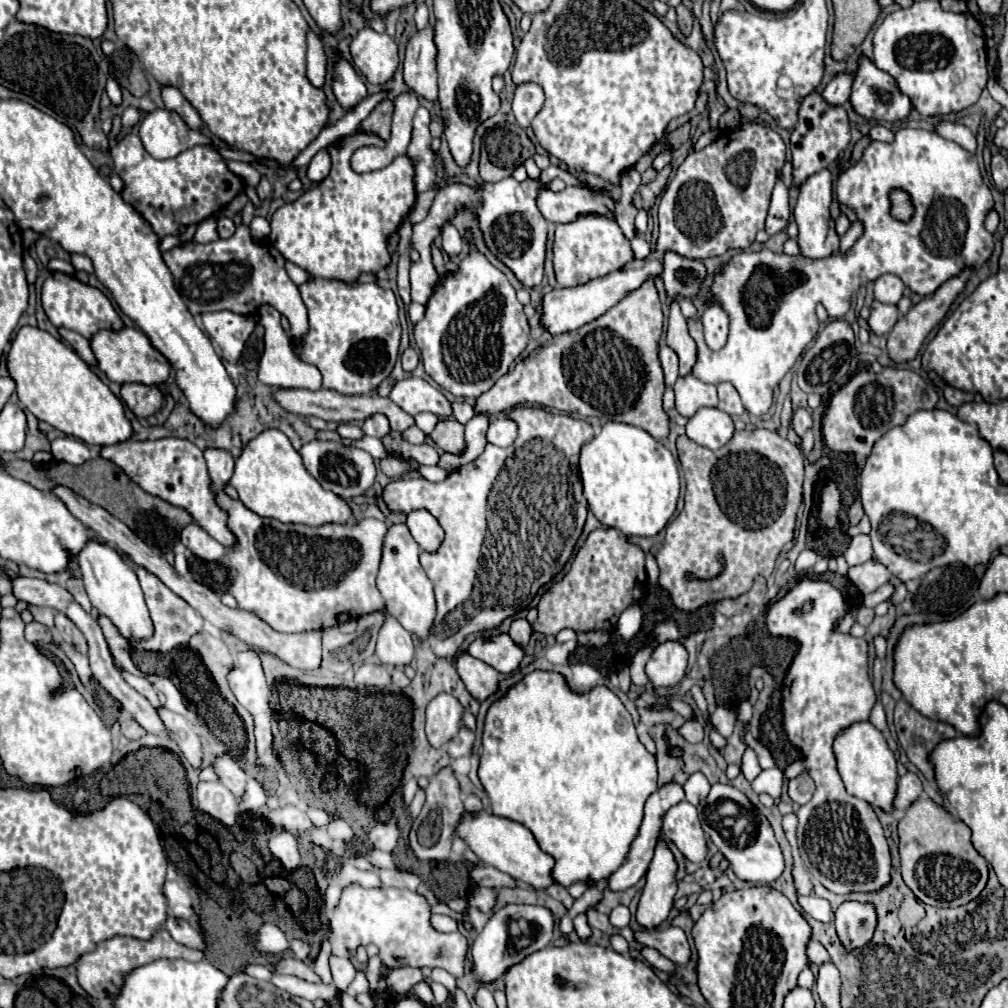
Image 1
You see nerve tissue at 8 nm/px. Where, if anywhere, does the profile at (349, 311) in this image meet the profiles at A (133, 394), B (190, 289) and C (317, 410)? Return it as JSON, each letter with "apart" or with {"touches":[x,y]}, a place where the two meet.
{"A":"apart","B":{"touches":[306,312]},"C":{"touches":[347,394]}}

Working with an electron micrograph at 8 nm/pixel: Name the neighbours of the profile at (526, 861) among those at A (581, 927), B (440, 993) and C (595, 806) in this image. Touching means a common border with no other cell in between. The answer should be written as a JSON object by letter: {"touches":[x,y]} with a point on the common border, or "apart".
{"A":"apart","B":"apart","C":{"touches":[533,836]}}

